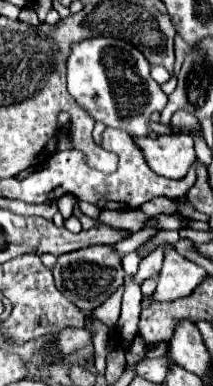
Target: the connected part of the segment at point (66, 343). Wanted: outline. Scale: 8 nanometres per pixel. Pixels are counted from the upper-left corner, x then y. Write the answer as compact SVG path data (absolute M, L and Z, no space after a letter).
M67 328L63 332L59 332L59 340L55 344L55 350L61 352L63 356L71 354L77 348L83 348L85 344L91 342L91 336L85 328Z

